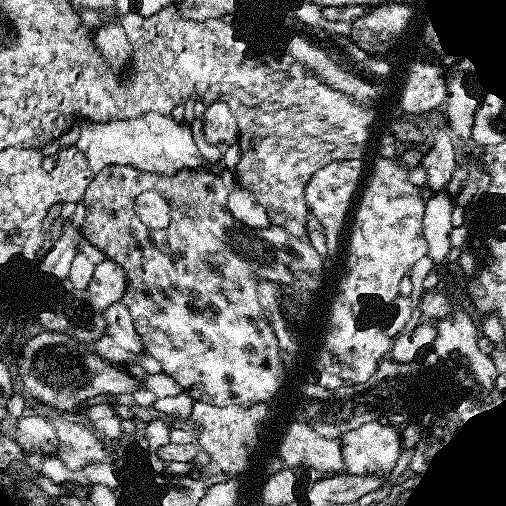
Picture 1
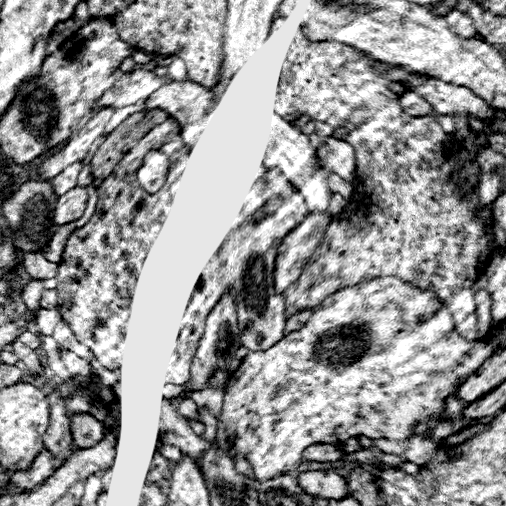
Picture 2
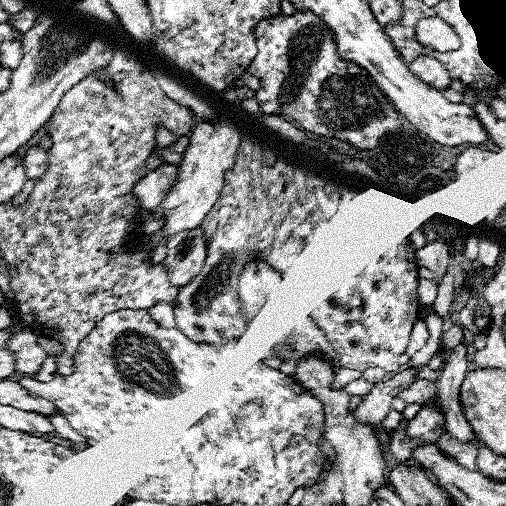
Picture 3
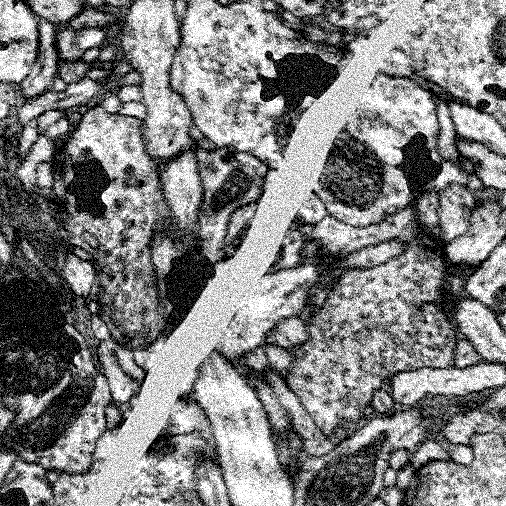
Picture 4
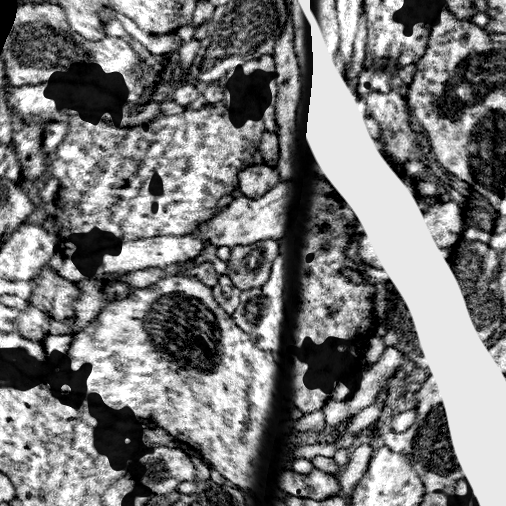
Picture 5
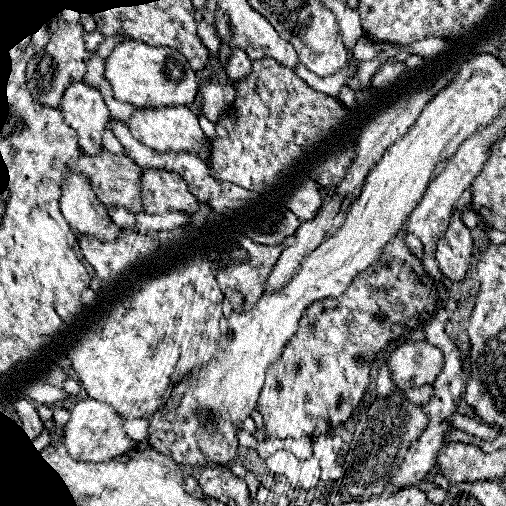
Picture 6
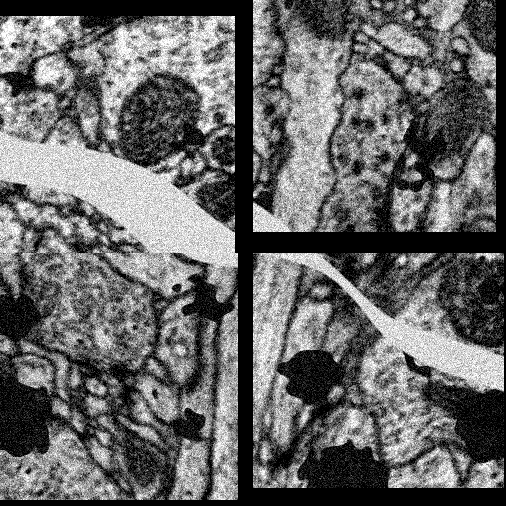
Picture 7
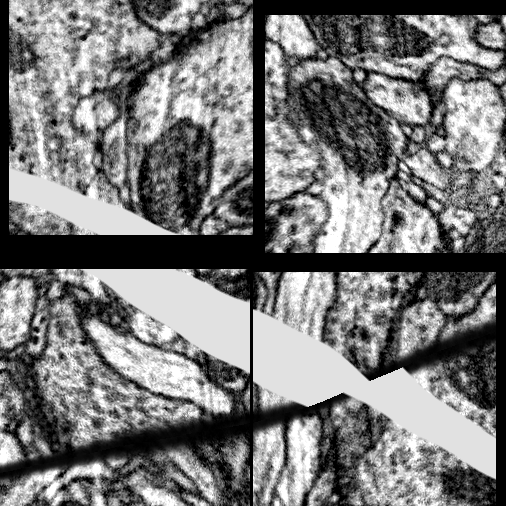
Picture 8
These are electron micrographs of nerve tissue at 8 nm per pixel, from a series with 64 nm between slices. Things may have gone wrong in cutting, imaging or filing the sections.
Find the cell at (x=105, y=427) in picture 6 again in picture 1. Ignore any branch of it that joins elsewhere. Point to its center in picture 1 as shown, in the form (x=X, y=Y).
(x=367, y=448)

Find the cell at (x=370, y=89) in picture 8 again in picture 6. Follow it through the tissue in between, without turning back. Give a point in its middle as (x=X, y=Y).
(x=219, y=483)

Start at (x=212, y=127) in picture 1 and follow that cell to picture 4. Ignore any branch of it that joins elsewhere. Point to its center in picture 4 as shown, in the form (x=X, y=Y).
(x=290, y=332)

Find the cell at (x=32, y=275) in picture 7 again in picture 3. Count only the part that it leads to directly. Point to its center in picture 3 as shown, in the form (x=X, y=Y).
(x=73, y=269)

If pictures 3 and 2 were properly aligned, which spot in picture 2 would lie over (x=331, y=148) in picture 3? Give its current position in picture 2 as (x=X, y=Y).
(x=55, y=165)

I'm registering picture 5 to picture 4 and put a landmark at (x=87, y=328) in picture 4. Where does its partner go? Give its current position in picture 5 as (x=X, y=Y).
(x=439, y=172)

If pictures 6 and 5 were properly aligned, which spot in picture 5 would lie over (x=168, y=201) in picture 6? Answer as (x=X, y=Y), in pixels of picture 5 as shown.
(x=68, y=306)

